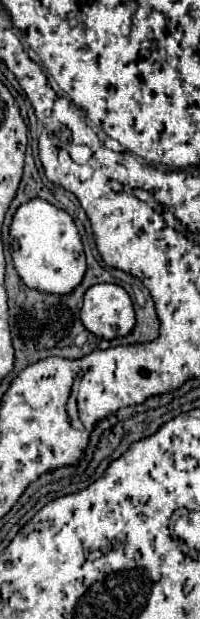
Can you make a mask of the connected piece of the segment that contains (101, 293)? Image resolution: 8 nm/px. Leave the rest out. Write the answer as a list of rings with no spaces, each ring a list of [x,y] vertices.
[[[95,284],[83,296],[81,322],[99,338],[123,338],[135,326],[133,302],[117,284]]]

